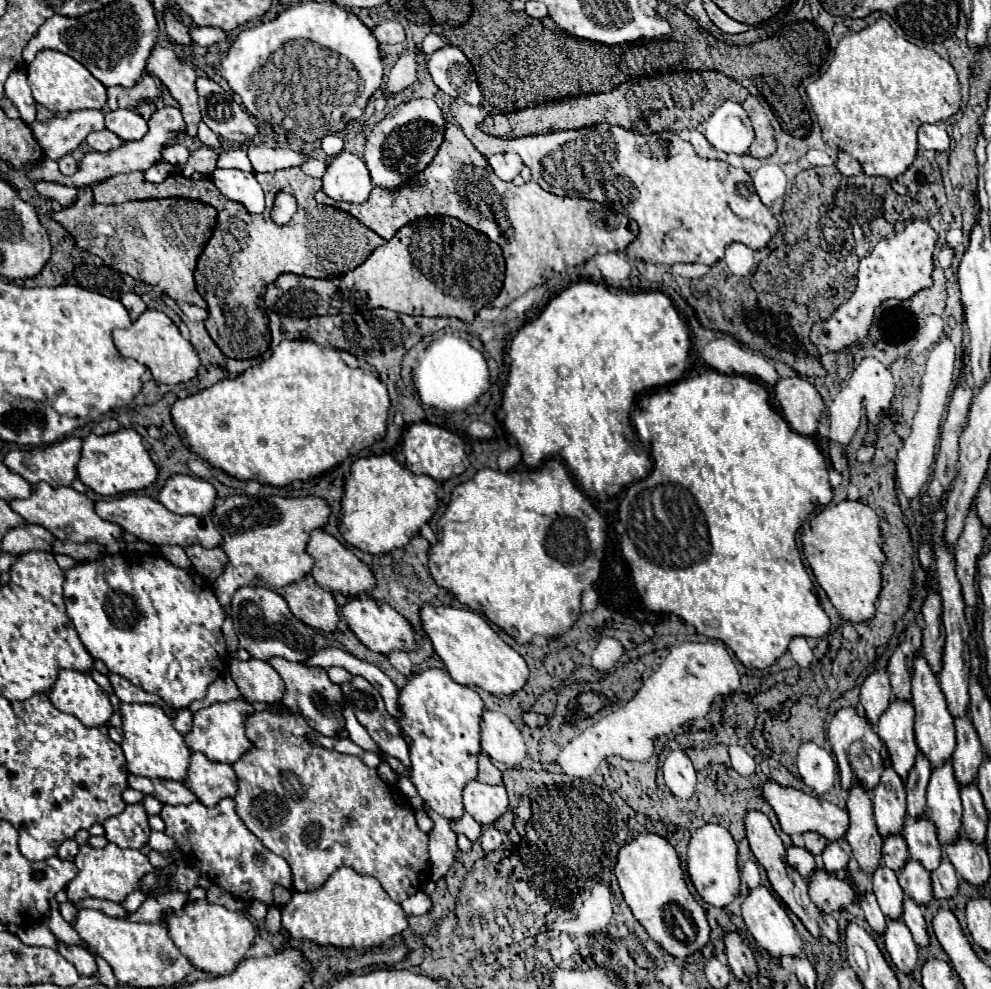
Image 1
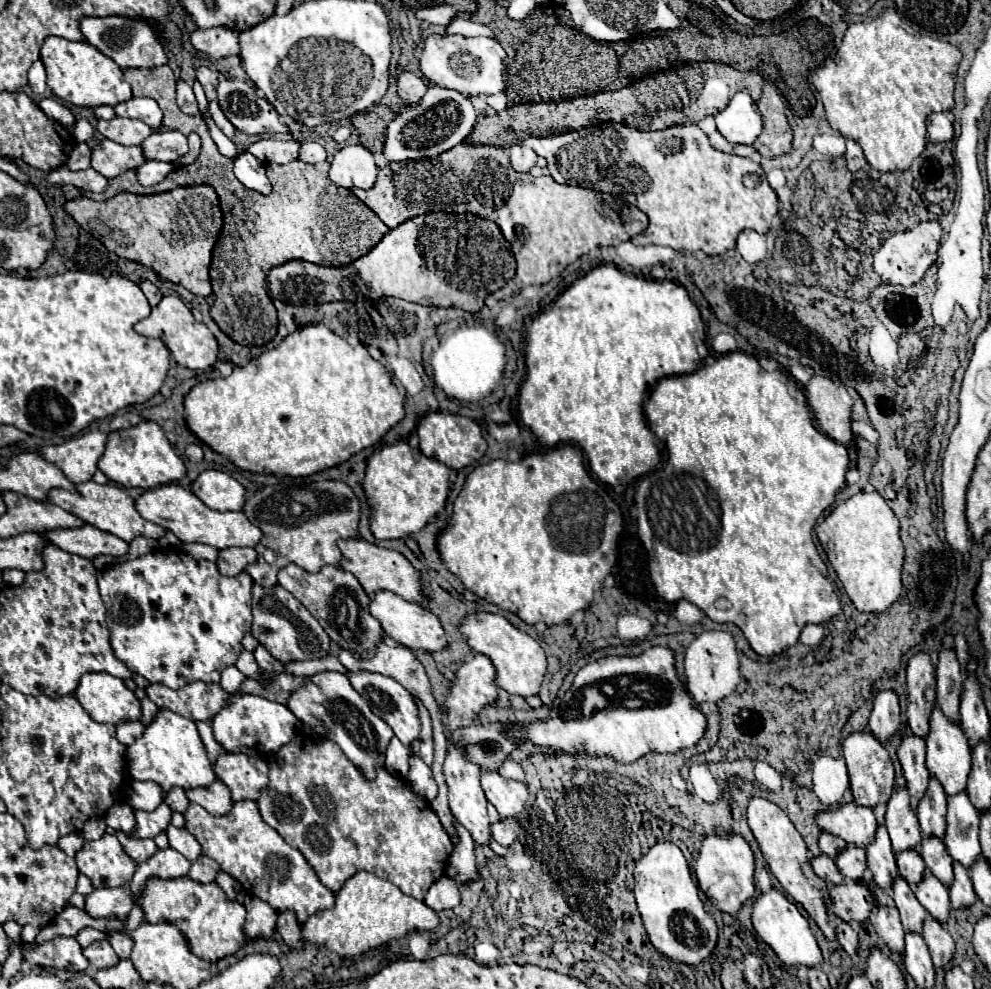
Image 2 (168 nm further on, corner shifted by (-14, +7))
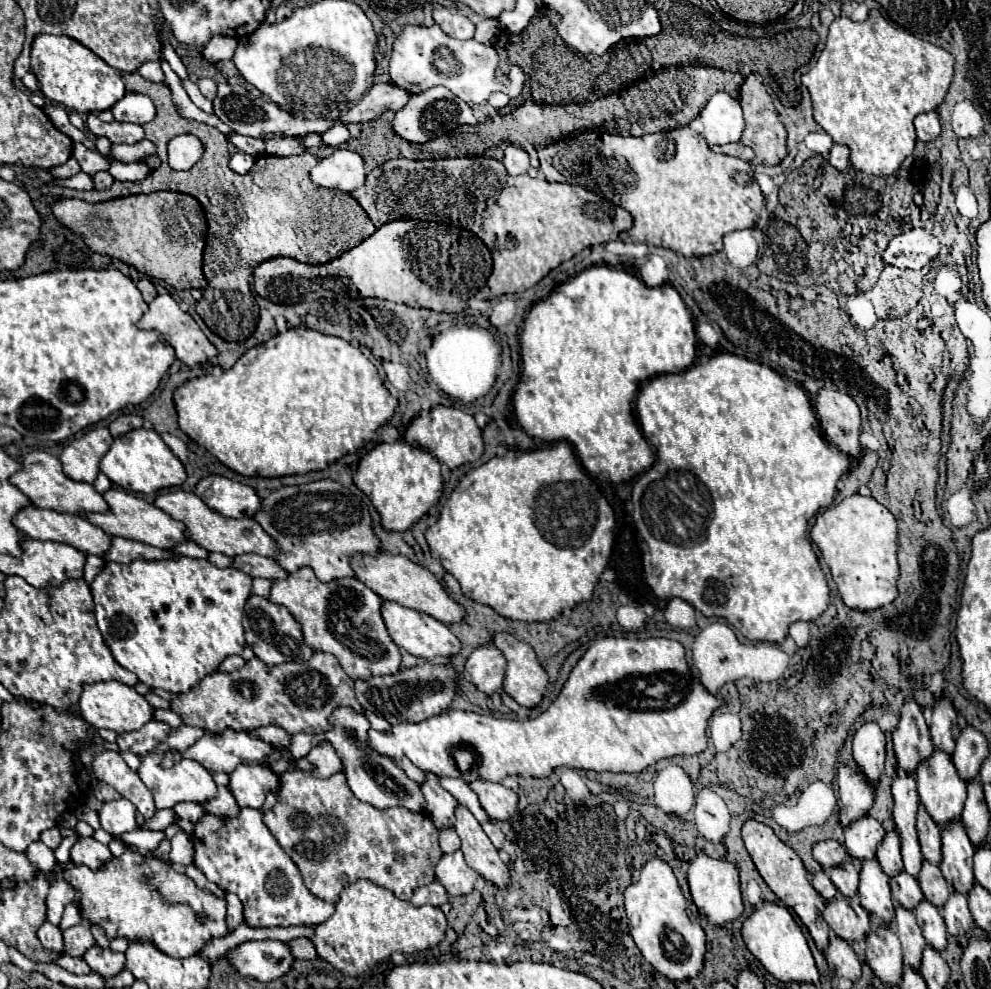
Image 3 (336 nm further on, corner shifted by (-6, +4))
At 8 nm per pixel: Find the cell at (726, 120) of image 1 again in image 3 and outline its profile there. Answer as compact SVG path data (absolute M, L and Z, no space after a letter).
M714 93L700 113L704 125L704 139L708 145L726 145L740 141L744 131L744 117L738 99L728 93Z

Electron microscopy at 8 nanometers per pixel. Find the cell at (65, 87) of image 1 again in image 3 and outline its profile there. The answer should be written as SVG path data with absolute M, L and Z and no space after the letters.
M38 35L32 45L32 73L38 77L40 91L46 99L78 113L106 111L126 93L120 73L70 37Z

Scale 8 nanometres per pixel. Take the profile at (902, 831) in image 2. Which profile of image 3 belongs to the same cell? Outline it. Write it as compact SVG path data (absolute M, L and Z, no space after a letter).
M892 829L892 831L888 831L884 835L884 839L882 839L882 843L878 845L878 851L876 851L876 857L878 857L880 865L882 865L882 871L886 875L890 875L890 877L896 875L896 873L900 873L904 869L902 867L900 845L902 845L900 833L898 833L898 829Z

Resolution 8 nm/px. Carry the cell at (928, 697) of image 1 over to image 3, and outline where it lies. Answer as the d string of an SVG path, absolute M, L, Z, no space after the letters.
M940 749L920 761L916 773L918 795L926 805L932 819L942 827L946 819L962 813L962 803L966 801L966 781L960 779L952 757Z

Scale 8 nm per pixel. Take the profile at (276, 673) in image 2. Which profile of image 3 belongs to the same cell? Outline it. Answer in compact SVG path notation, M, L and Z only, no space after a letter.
M314 651L312 659L306 663L282 663L270 667L254 657L234 673L216 671L188 693L172 699L170 711L180 715L182 723L200 727L208 733L220 733L226 729L250 731L254 727L278 723L294 735L298 731L326 731L326 727L330 727L328 715L338 705L362 711L354 699L354 683L336 657L324 651Z

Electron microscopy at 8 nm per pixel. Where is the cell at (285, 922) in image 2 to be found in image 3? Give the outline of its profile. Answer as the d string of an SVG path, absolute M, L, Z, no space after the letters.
M306 937L292 939L292 941L288 943L288 947L290 947L292 957L296 957L296 959L314 959L314 957L318 957L316 951L314 951L314 945L312 945L310 939L306 939Z

